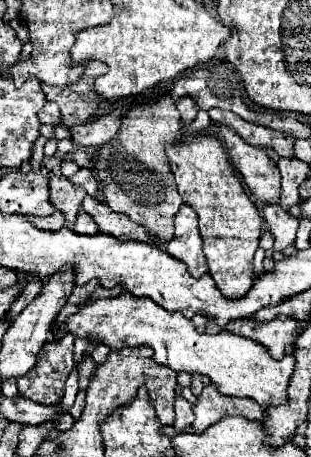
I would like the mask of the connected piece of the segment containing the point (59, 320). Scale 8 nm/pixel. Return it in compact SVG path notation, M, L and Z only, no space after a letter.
M66 302L66 306L58 312L58 316L56 316L56 322L54 322L54 334L58 334L58 330L60 330L60 326L66 322L66 318L70 316L70 314L74 314L78 308L82 308L84 304L70 304L70 302Z

